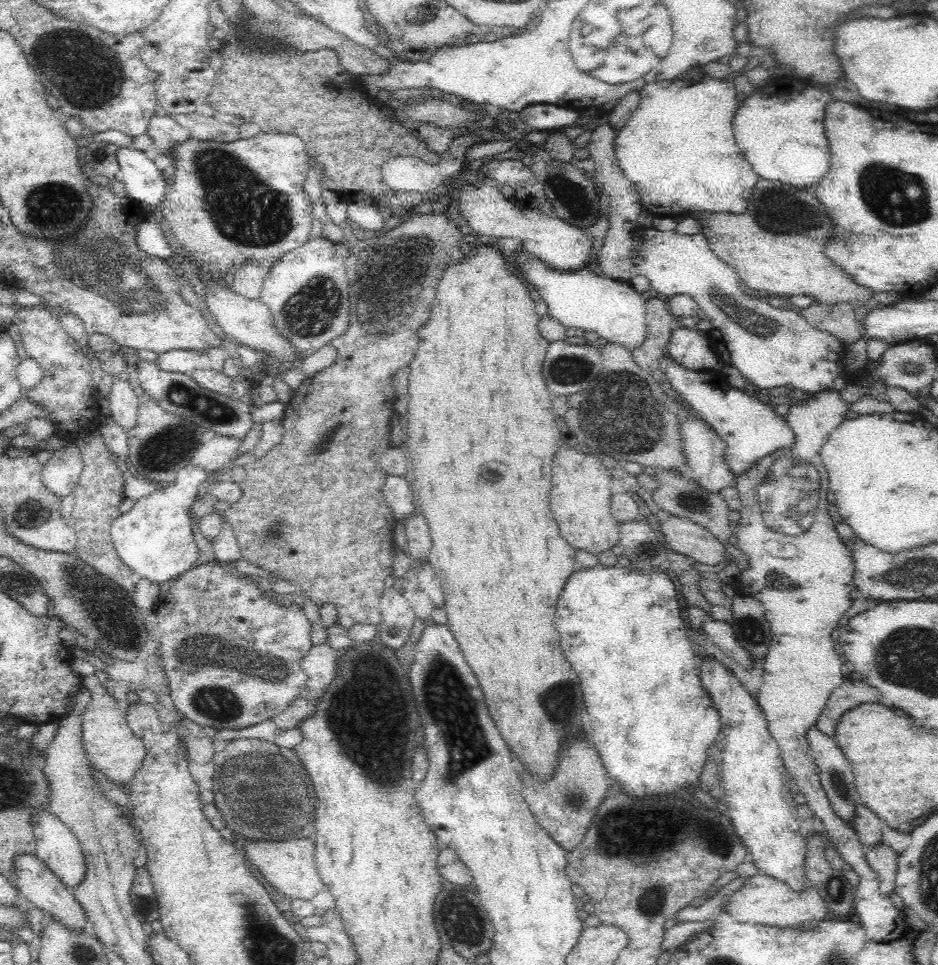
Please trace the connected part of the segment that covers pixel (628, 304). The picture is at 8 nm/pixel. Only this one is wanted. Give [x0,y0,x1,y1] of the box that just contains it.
[509,246,647,351]

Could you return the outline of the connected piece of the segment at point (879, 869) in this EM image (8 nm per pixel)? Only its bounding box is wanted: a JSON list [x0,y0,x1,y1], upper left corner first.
[865,839,898,897]

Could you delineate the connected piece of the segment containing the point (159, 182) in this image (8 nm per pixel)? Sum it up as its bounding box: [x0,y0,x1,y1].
[118,147,170,215]

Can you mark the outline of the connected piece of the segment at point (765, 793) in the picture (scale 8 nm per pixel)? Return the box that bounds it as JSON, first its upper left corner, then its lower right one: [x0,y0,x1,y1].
[702,656,808,892]

